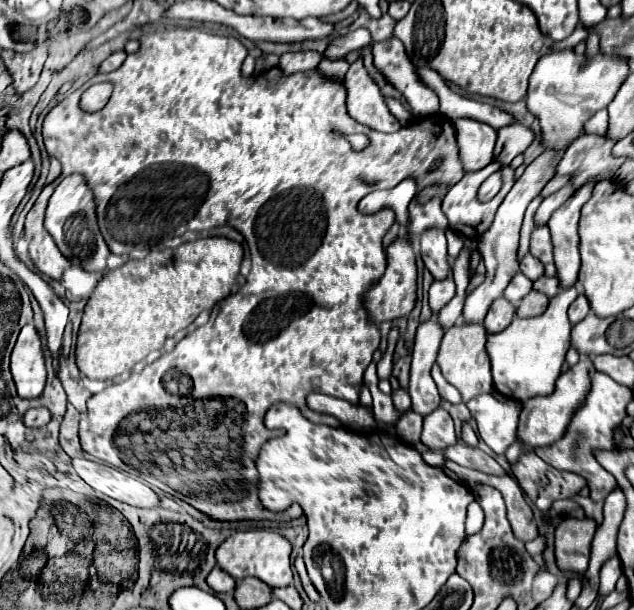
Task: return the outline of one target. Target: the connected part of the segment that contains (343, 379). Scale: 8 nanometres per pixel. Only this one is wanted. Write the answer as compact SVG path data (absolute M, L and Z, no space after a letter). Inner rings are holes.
M173 29L173 31L161 31L161 33L147 33L147 35L143 35L141 39L141 49L137 51L137 53L133 53L133 55L129 55L127 59L125 59L125 63L117 69L117 71L113 71L113 73L107 73L107 75L103 75L103 73L97 73L93 79L89 79L81 89L77 89L75 93L71 93L69 97L65 97L63 101L59 101L53 109L51 109L51 113L45 117L45 123L43 123L43 139L45 139L45 149L47 149L47 153L51 155L51 157L55 157L55 159L59 159L59 163L61 163L61 167L63 167L63 175L73 175L73 173L79 173L79 175L83 175L85 179L87 179L87 185L91 187L91 191L93 191L93 195L95 195L95 205L97 205L97 221L99 221L99 229L101 229L101 235L103 235L103 239L107 241L107 245L109 245L109 249L115 253L115 255L129 255L131 251L135 251L135 249L139 249L139 251L149 251L149 249L153 249L153 247L159 247L163 241L167 241L167 239L171 239L171 237L175 237L175 235L183 235L183 233L187 233L187 231L195 231L195 233L201 233L201 231L205 231L205 229L211 229L211 227L215 227L215 225L225 225L225 219L229 221L229 225L233 225L237 231L241 231L243 233L243 237L245 237L245 241L249 243L249 251L251 251L251 263L253 263L253 267L251 267L251 273L249 273L249 277L247 277L247 281L245 281L245 285L237 291L237 293L233 293L231 297L227 297L227 299L223 299L221 303L217 303L215 307L213 307L213 311L211 311L211 319L209 319L209 323L207 325L203 325L203 327L199 327L197 331L193 331L193 333L189 333L187 337L183 337L179 343L177 343L177 347L175 347L175 351L173 353L165 353L165 355L161 355L157 361L153 361L151 365L147 365L143 371L139 371L139 373L131 373L127 377L120 378L116 383L113 381L99 381L97 379L89 379L89 377L83 377L85 388L91 393L91 397L89 401L87 401L87 415L81 419L81 425L79 425L79 439L81 439L81 447L89 453L89 455L93 455L93 457L97 457L97 459L101 459L101 461L105 461L105 463L109 463L109 465L113 465L113 467L117 467L117 469L123 469L123 471L127 471L127 473L137 473L137 475L147 475L147 481L153 485L153 487L159 487L159 489L163 489L165 493L169 493L169 495L173 495L173 497L177 497L177 499L181 499L181 501L185 501L185 503L189 503L191 507L195 507L197 511L201 511L201 513L205 513L209 519L213 519L213 521L229 521L229 523L233 523L233 521L243 521L243 519L269 519L269 521L293 521L293 519L297 519L297 517L301 517L303 513L271 513L271 511L267 511L263 505L261 505L261 501L259 501L259 497L257 497L257 469L255 469L255 459L257 459L257 455L259 455L259 449L261 449L261 445L267 441L267 439L271 439L271 437L275 437L277 433L275 431L271 431L271 429L267 429L265 425L263 425L263 417L265 417L265 413L267 413L267 409L273 405L273 403L277 403L277 401L287 401L287 403L291 403L291 405L295 405L295 407L299 407L299 411L311 421L311 423L321 423L321 425L329 425L329 427L341 427L343 423L339 421L339 419L335 419L335 417L331 417L331 415L323 415L323 413L315 413L315 411L311 411L307 405L305 405L305 397L309 395L309 393L325 393L325 395L333 395L333 397L339 397L339 399L345 399L345 401L349 401L349 403L353 403L353 405L357 405L359 403L359 391L361 391L361 385L363 385L363 373L365 373L365 369L367 369L367 365L371 363L371 359L373 359L373 353L375 353L375 349L379 347L379 341L381 341L381 331L379 331L379 325L375 325L371 319L369 319L369 313L367 313L367 309L363 307L363 295L383 277L383 273L385 273L385 267L387 267L387 261L385 261L385 251L383 251L383 237L385 237L385 233L389 231L389 227L393 225L393 221L395 221L395 213L391 211L391 209L383 209L383 211L379 211L379 213L373 213L373 215L363 215L359 209L357 209L357 203L367 195L367 193L371 193L371 191L377 191L377 189L393 189L397 183L401 183L403 179L415 179L415 183L417 183L417 193L419 191L423 191L423 189L427 189L427 187L433 187L433 185L447 185L447 189L449 187L453 187L455 183L459 183L461 181L461 177L465 175L465 171L463 171L463 167L461 167L461 161L459 161L459 147L457 147L457 141L455 141L455 127L453 127L453 121L449 119L449 123L447 123L447 115L443 115L443 113L435 113L433 117L417 117L417 119L413 119L409 125L405 125L405 127L401 127L397 133L379 133L379 131L375 131L375 129L371 129L371 127L367 127L367 125L361 125L361 123L357 123L349 113L347 113L347 103L345 103L345 99L347 99L347 89L345 89L345 85L343 83L339 83L339 81L331 81L331 79L327 79L317 67L315 69L309 69L309 71L301 71L301 73L293 73L293 75L285 75L279 67L273 67L270 70L261 73L259 75L253 75L252 77L243 77L241 75L241 63L243 63L245 59L245 55L247 55L247 49L235 39L235 37L223 37L223 35L211 35L211 33L205 33L205 31L199 31L199 29ZM101 81L109 81L109 83L113 83L113 93L111 93L111 97L109 97L109 101L107 101L107 105L101 109L101 111L95 111L95 113L87 113L87 111L83 111L81 107L79 107L79 99L81 99L81 93L85 91L85 89L89 89L91 85L95 85L95 83L101 83ZM351 133L365 133L365 135L369 135L369 139L371 139L371 145L365 149L365 151L353 151L351 149L351 145L349 145L349 141L345 139L345 135L351 135ZM435 157L443 157L443 165L441 165L441 169L437 169L435 173L429 173L429 165L435 161ZM277 197L281 197L281 203L269 203L269 201L273 201L273 199L277 199ZM183 377L187 377L189 381L191 381L191 387L183 387ZM207 399L237 399L237 401L241 401L241 403L235 403L235 415L233 415L233 421L221 421L221 427L217 427L217 437L215 439L207 439L207 459L205 459L205 463L203 461L195 461L195 469L187 469L185 467L185 463L181 463L181 461L169 461L169 465L159 465L159 463L133 463L133 457L129 457L127 453L123 453L123 437L121 437L121 433L119 433L119 429L121 429L121 423L123 423L123 419L129 419L129 421L133 421L133 425L143 425L143 429L151 429L151 421L161 421L163 423L163 415L165 415L165 421L191 421L193 417L183 417L181 419L181 415L183 413L175 413L175 409L173 407L185 407L185 405L191 405L193 401L197 401L197 403L207 403Z

